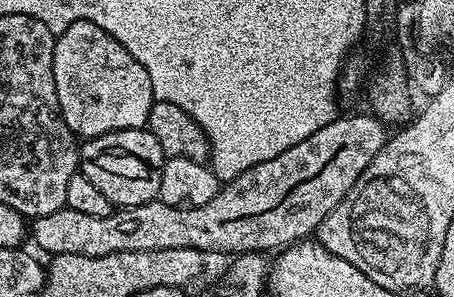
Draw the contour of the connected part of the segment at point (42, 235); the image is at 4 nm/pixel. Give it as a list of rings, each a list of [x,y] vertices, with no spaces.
[[[371,113],[343,115],[331,119],[325,127],[318,129],[318,133],[310,133],[306,141],[298,141],[294,149],[286,149],[286,153],[278,153],[278,157],[262,161],[262,165],[254,165],[254,169],[246,169],[246,173],[238,173],[238,177],[227,180],[218,194],[201,207],[171,207],[153,201],[114,209],[106,217],[89,217],[65,205],[54,213],[35,216],[30,223],[30,239],[48,251],[49,256],[78,253],[82,257],[106,257],[106,253],[134,253],[146,249],[198,249],[205,253],[221,251],[231,256],[245,251],[272,253],[299,244],[319,232],[322,221],[339,205],[342,197],[350,193],[354,181],[362,177],[366,165],[374,161],[390,138],[389,128]]]

